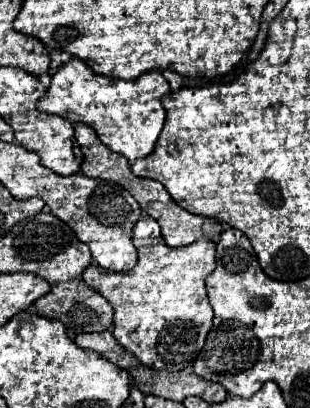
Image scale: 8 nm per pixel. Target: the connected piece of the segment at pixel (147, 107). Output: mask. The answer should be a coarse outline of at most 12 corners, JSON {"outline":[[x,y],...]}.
{"outline":[[61,65],[37,109],[93,127],[129,163],[147,157],[165,121],[169,83]]}

